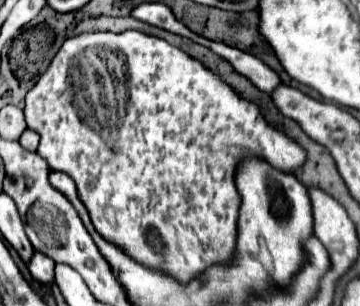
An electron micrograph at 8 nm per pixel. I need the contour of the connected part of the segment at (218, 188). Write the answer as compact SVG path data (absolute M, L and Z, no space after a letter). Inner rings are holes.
M96 31L66 39L46 73L28 91L24 107L28 127L40 133L42 143L38 145L38 153L54 171L64 171L74 179L78 195L88 209L96 231L100 231L106 241L120 245L120 249L124 249L136 261L154 269L164 269L178 281L190 281L208 265L218 261L232 261L240 205L240 195L234 187L234 169L240 157L264 157L272 167L286 173L294 173L294 169L304 165L306 153L300 149L300 145L296 145L296 141L284 133L272 129L266 121L260 123L258 111L260 109L256 109L256 105L250 101L236 97L236 93L232 93L232 89L228 89L228 85L224 85L216 73L204 69L200 61L188 57L182 49L166 43L164 39L156 39L140 31L124 31L118 35ZM88 47L108 47L122 51L128 61L128 113L114 149L104 145L104 141L100 141L100 137L96 137L96 133L92 133L92 129L88 129L88 125L76 117L76 109L72 105L72 89L68 89L70 61L76 53Z

